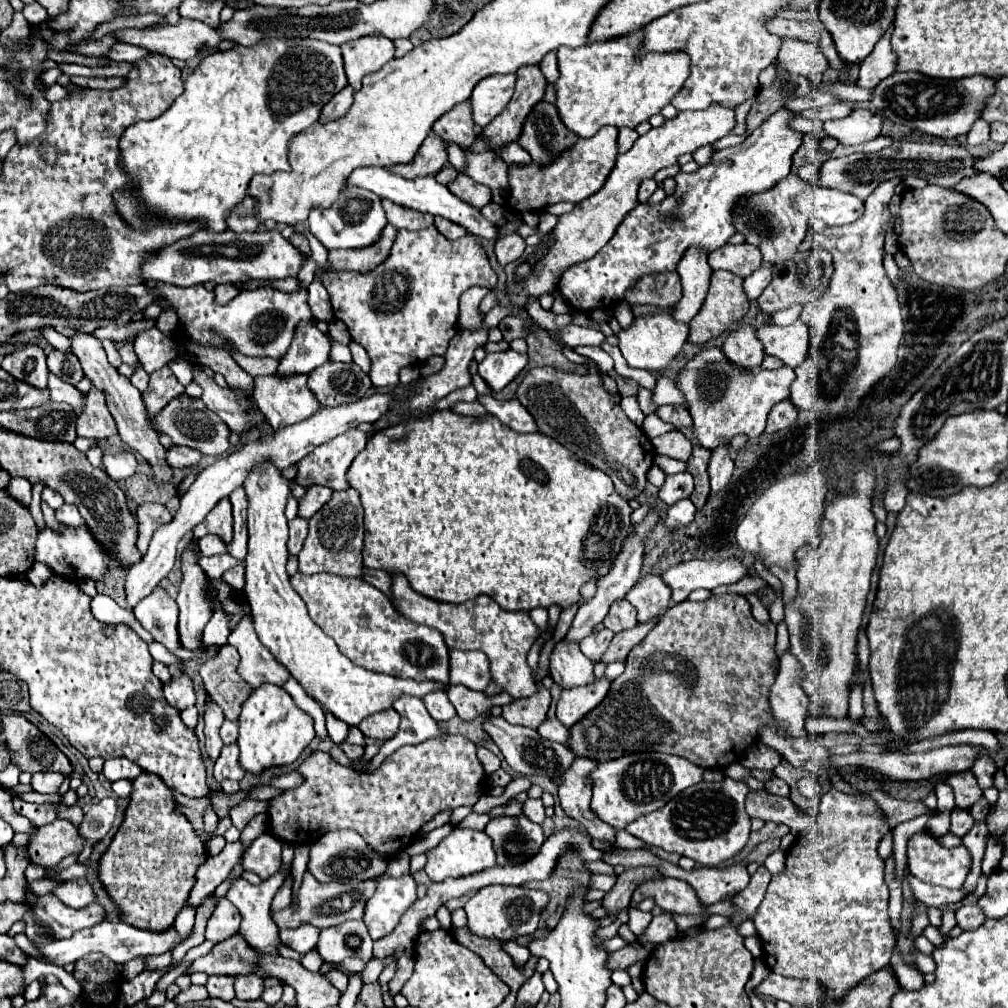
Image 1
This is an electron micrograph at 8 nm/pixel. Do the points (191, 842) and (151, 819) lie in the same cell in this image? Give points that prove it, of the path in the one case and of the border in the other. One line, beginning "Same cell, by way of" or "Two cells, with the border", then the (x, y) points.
Same cell, by way of (175, 822)

